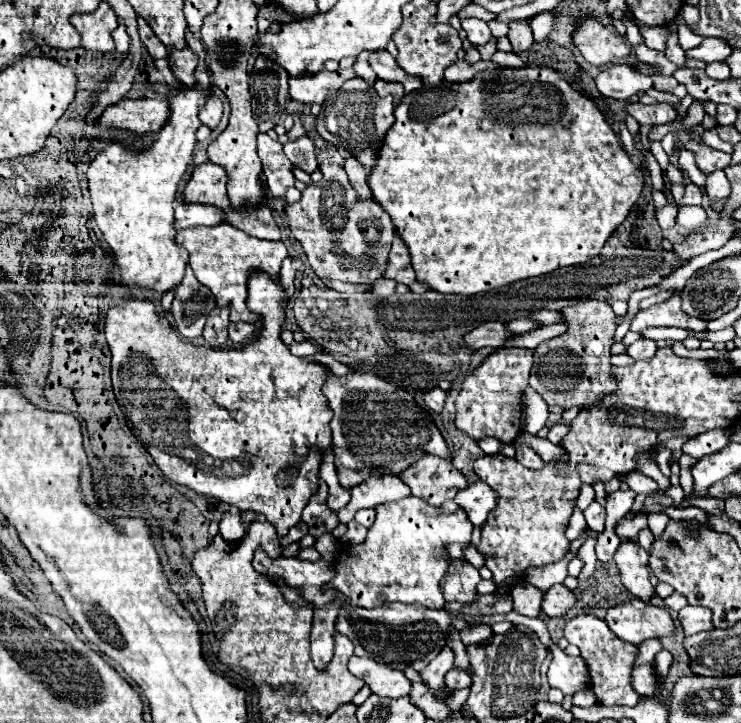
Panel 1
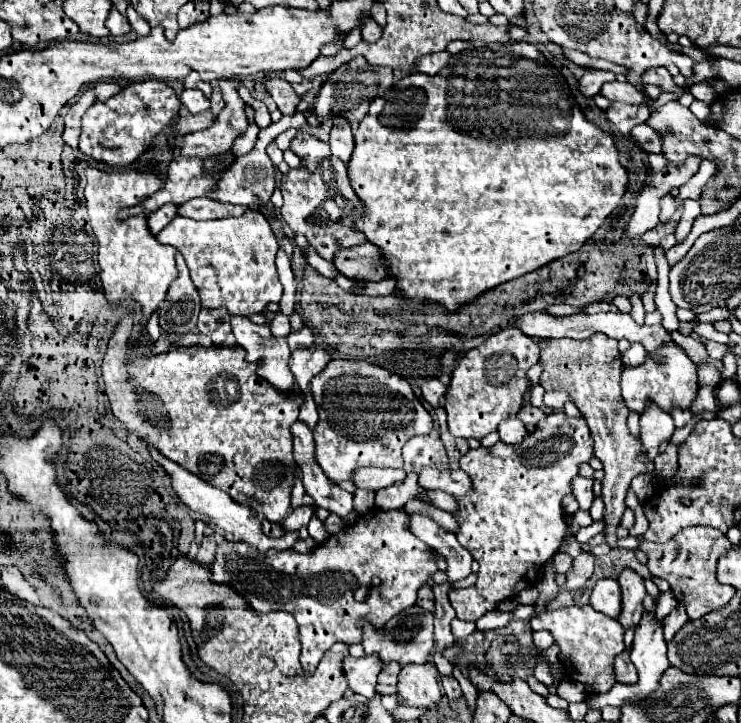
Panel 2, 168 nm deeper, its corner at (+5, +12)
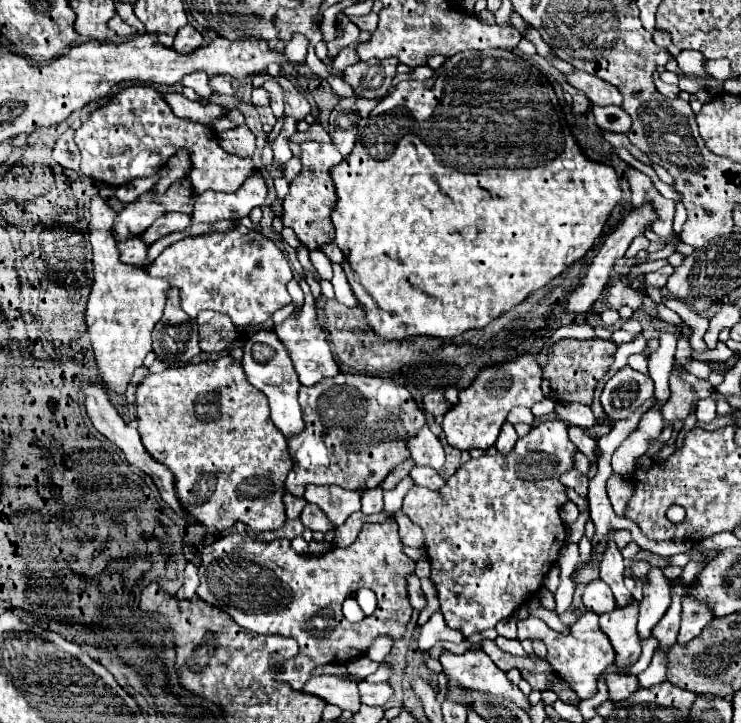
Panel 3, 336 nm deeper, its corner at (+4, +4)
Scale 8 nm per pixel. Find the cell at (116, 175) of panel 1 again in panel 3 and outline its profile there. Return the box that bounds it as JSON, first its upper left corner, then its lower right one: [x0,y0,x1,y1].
[84,196,170,394]

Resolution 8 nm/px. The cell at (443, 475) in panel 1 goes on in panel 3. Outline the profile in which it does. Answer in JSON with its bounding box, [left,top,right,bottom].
[408,426,444,470]

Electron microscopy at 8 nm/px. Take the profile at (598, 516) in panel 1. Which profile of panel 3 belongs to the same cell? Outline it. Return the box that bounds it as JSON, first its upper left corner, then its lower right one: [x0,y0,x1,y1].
[560,468,588,496]

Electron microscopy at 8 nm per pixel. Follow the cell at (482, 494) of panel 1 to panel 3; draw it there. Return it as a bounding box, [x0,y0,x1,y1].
[410,466,444,490]

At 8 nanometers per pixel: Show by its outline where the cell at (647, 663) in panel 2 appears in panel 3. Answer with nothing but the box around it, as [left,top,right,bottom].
[638,568,670,640]

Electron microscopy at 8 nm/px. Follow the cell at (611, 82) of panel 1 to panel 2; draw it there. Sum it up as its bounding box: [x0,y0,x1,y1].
[579,68,617,96]

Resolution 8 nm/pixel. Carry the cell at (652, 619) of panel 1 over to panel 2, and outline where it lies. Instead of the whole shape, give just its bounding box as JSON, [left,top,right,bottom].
[591,578,621,618]

